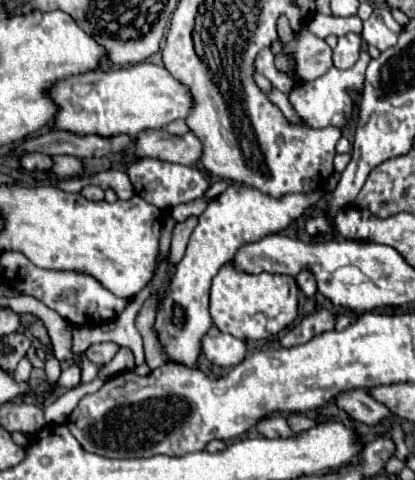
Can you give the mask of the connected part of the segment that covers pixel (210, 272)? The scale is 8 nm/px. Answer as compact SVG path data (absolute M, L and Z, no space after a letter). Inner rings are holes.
M229 185L221 195L209 201L189 239L187 253L177 265L177 271L165 289L155 317L155 333L169 361L181 363L185 367L197 365L203 337L213 325L209 315L209 287L217 271L233 259L235 249L239 249L243 241L257 241L267 233L283 231L293 219L301 217L309 207L313 207L321 199L321 195L321 191L315 191L307 195L299 193L275 199L253 187Z

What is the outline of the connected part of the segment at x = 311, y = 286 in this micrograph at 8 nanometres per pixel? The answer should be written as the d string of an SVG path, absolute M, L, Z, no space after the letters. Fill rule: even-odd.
M299 273L297 277L297 285L299 289L305 293L305 297L313 297L315 295L315 281L311 281L311 273Z

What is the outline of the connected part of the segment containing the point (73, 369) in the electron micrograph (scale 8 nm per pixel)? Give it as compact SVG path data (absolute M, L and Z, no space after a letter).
M73 363L69 369L65 369L57 381L59 387L65 387L65 389L73 389L81 383L81 365L79 363Z

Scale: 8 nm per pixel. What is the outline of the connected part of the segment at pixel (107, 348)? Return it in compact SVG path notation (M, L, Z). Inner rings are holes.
M99 343L99 345L91 345L89 347L89 359L95 363L95 365L105 365L109 363L117 353L117 345L115 343Z

